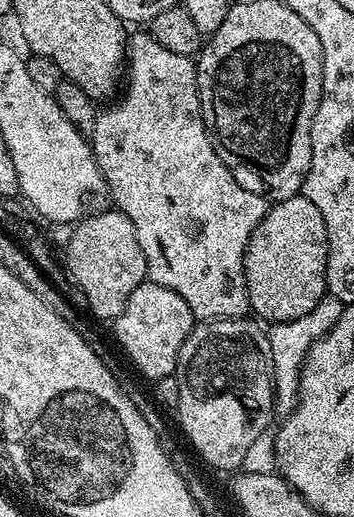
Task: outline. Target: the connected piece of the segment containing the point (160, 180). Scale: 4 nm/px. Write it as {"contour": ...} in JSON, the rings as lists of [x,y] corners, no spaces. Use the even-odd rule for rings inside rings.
{"contour":[[[152,33],[137,34],[134,38],[132,35],[127,42],[127,81],[124,83],[123,93],[116,99],[116,102],[117,106],[111,107],[110,110],[102,109],[98,113],[97,119],[93,121],[91,145],[95,160],[105,177],[105,183],[109,186],[112,205],[124,212],[127,220],[131,220],[131,224],[135,224],[135,236],[139,240],[139,248],[143,248],[143,256],[147,260],[148,281],[159,284],[163,288],[171,288],[171,292],[183,296],[183,300],[187,300],[187,308],[191,308],[194,319],[246,317],[250,313],[250,308],[247,280],[245,279],[245,249],[255,228],[263,220],[267,202],[264,202],[255,191],[240,186],[236,176],[233,175],[236,173],[217,155],[217,149],[213,147],[213,141],[209,139],[209,131],[205,129],[205,121],[201,115],[201,97],[197,91],[196,61],[190,55],[171,52],[168,48],[163,48],[163,44],[159,44],[159,40],[155,40]]]}

